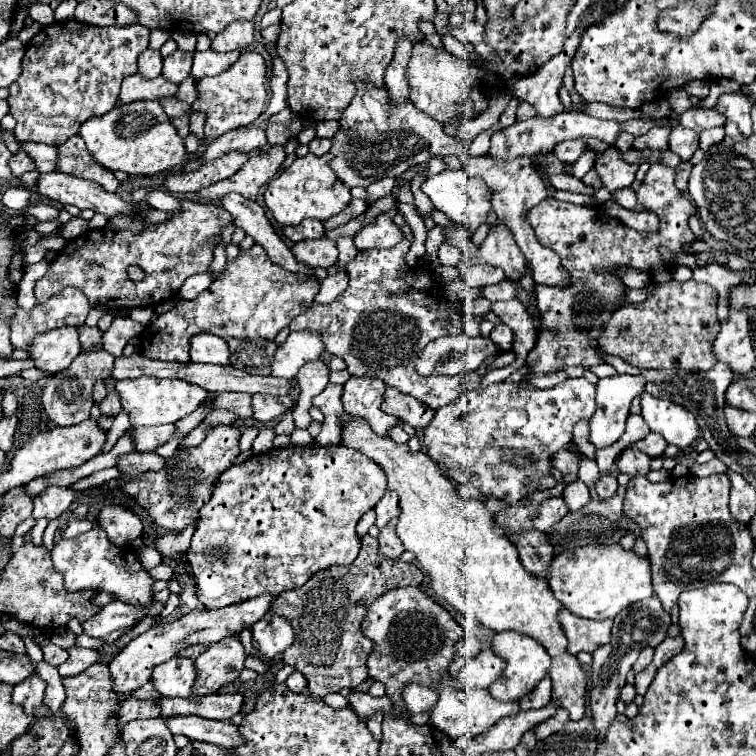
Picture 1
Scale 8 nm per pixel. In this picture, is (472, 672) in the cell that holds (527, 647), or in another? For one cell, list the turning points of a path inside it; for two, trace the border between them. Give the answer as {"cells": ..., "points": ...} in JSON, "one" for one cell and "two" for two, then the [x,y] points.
{"cells":"two","points":[[488,688],[492,685],[492,682],[500,678],[506,665],[505,660],[498,656],[489,645]]}

